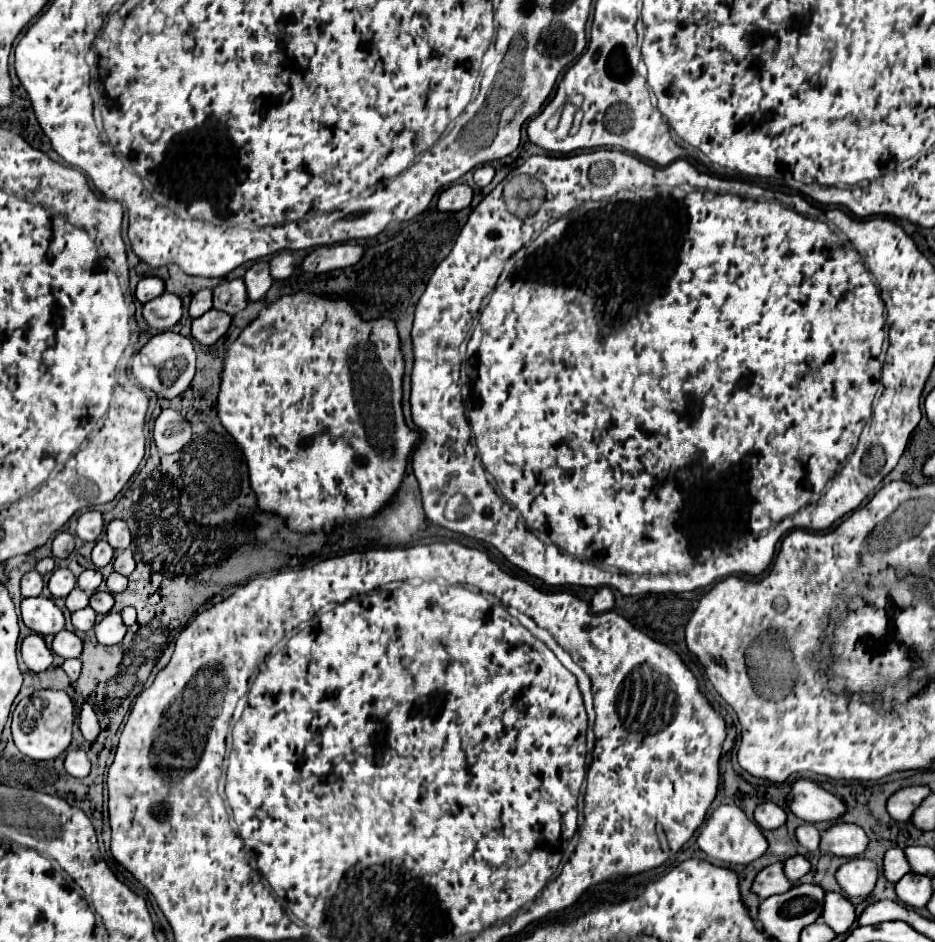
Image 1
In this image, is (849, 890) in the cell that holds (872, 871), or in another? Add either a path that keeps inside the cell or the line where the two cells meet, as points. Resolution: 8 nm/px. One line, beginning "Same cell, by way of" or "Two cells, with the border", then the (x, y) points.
Same cell, by way of (864, 887)

